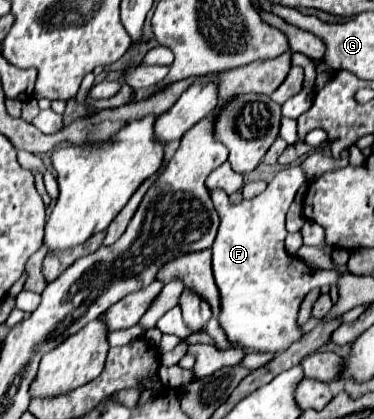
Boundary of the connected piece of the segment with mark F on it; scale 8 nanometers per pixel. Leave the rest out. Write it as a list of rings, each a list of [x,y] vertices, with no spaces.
[[[289,166],[289,168],[281,170],[273,178],[273,182],[269,182],[265,192],[253,200],[243,200],[241,204],[231,206],[229,196],[223,190],[211,192],[211,200],[221,218],[219,232],[217,232],[217,238],[211,248],[213,250],[213,276],[215,276],[215,284],[217,284],[219,296],[221,296],[221,312],[217,316],[217,322],[223,328],[229,342],[241,344],[247,350],[255,350],[255,352],[287,350],[289,344],[293,344],[295,340],[301,338],[301,332],[295,326],[295,322],[297,322],[299,304],[303,302],[305,294],[313,288],[323,285],[337,286],[338,284],[338,272],[327,272],[327,270],[317,270],[317,268],[311,270],[301,258],[289,256],[283,246],[283,240],[287,236],[285,214],[297,194],[297,190],[303,186],[303,182],[305,182],[303,168]]]

